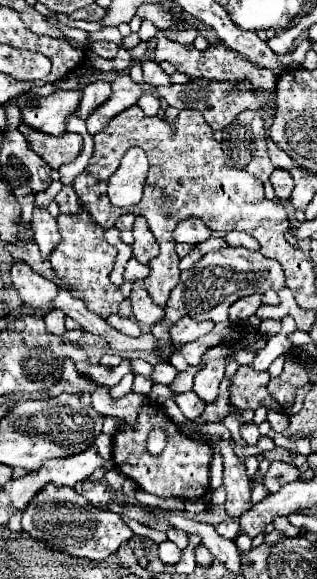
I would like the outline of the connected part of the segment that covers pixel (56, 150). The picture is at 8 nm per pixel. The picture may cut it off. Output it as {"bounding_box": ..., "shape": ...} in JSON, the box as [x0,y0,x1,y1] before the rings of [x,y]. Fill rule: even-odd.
{"bounding_box":[19,124,83,170],"shape":[[[21,124],[19,128],[23,128],[23,134],[27,136],[31,150],[39,154],[55,170],[67,162],[73,162],[83,148],[83,138],[79,134],[65,132],[63,136],[47,136],[43,132],[27,128],[25,124]]]}

